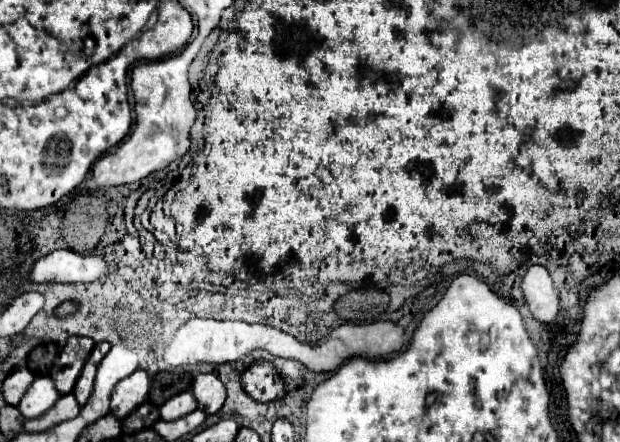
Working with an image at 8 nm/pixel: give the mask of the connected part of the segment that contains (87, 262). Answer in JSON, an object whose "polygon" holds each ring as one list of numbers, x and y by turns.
{"polygon":[[54,250,34,262,32,282,94,282,108,274,102,256,76,254,72,250]]}

